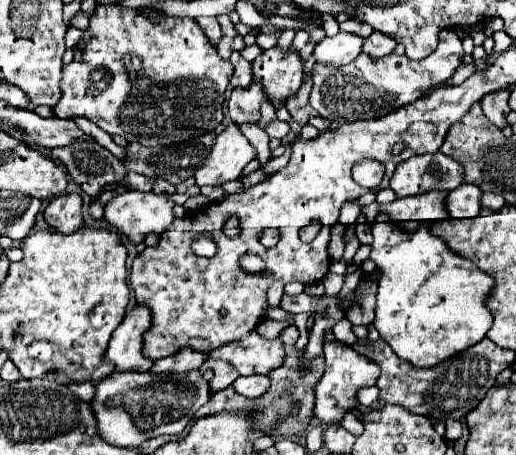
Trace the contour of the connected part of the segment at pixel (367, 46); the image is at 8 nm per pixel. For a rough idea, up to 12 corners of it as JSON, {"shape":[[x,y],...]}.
{"shape":[[373,32],[365,38],[363,52],[383,58],[397,46],[387,34]]}

